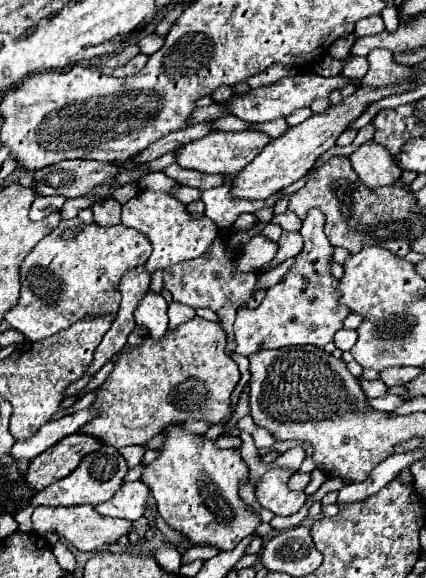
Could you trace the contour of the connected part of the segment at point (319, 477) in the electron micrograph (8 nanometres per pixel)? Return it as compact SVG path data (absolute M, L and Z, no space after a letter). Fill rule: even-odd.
M315 468L311 472L311 480L307 487L304 489L305 494L307 497L312 495L321 487L321 485L327 480L328 476L323 473L320 469Z

